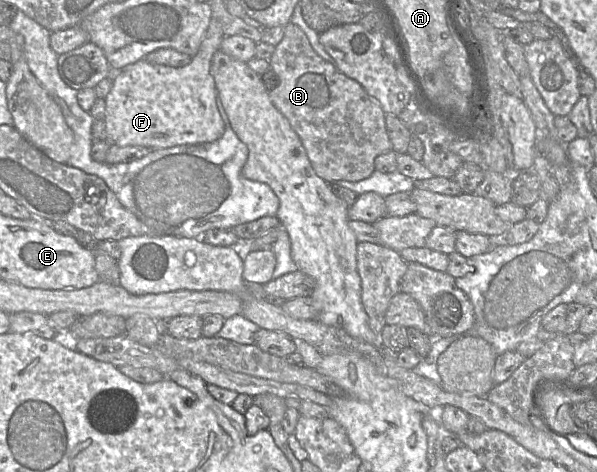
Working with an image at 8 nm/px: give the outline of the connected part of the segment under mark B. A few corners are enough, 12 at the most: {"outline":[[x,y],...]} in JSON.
{"outline":[[292,22],[270,100],[330,183],[392,150],[381,106]]}

